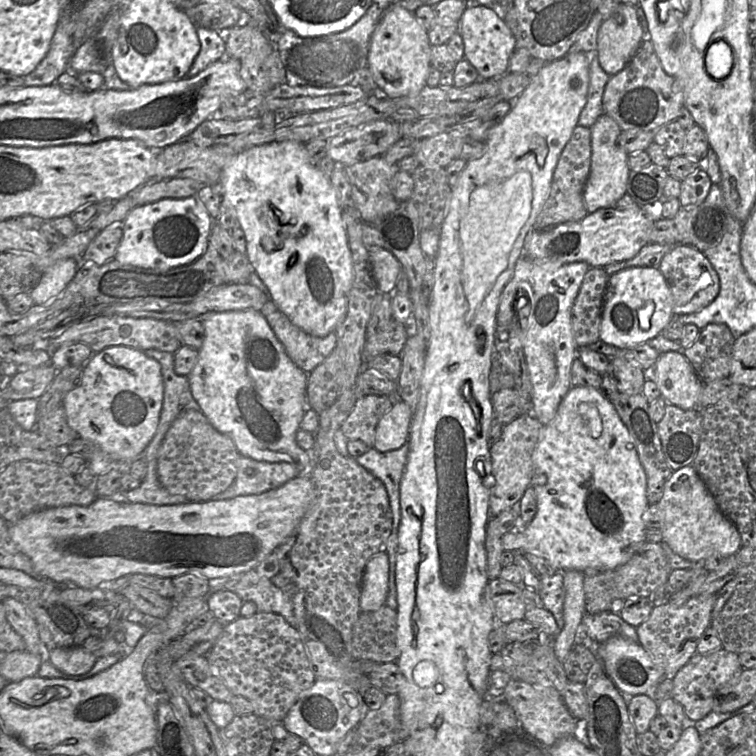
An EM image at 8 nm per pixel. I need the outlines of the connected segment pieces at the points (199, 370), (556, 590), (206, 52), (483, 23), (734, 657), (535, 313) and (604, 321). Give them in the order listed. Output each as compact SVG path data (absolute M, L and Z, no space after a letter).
M252 309L226 312L208 312L201 316L202 324L205 329L204 340L200 349L198 349L197 362L190 372L188 381L190 390L200 406L201 412L206 416L209 422L219 432L228 435L234 442L238 452L246 457L257 461L265 462L287 462L295 466L302 474L306 474L309 469L310 454L309 451L302 449L296 442L296 432L300 429L300 423L307 409L307 383L308 373L300 369L288 356L282 343L278 340L272 331L269 323L266 321L261 311Z
M557 570L551 576L540 576L540 596L543 607L553 614L559 632L564 626L565 589L563 575L564 572Z
M196 26L196 32L201 47L199 54L186 74L186 78L197 75L209 65L225 58L225 40L221 32L202 26Z
M467 4L459 20L458 32L463 40L464 59L476 68L480 79L499 78L509 72L508 63L516 49L516 39L501 13L484 5Z
M719 649L705 655L695 654L674 676L672 698L683 707L689 720L694 722L701 720L713 711L718 691L738 677L742 669L739 655L725 649Z
M521 255L500 295L497 312L499 325L512 324L517 311L523 312L526 305L523 298L529 301L523 348L532 386L531 412L542 425L553 420L561 400L572 387L571 367L579 348L572 331L572 307L589 268L584 261L534 262Z
M635 266L609 276L600 322L600 340L632 348L661 334L673 315L673 296L658 267Z

